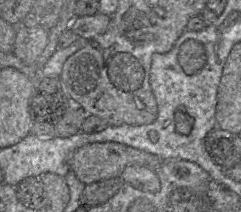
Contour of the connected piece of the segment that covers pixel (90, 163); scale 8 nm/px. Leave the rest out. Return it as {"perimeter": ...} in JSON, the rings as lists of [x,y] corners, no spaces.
{"perimeter":[[[92,143],[76,150],[69,160],[70,170],[85,185],[103,180],[120,178],[127,166],[144,166],[157,171],[164,160],[154,154],[126,146],[120,143]]]}

